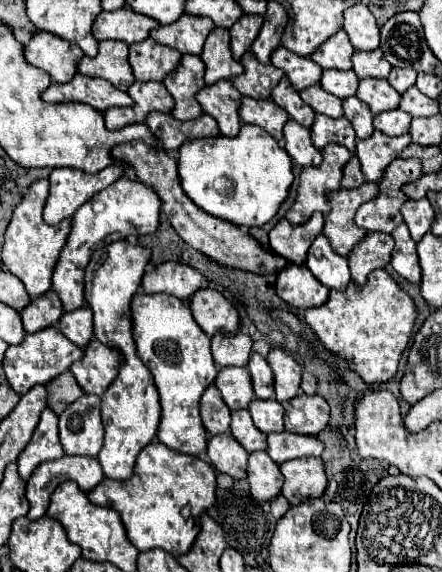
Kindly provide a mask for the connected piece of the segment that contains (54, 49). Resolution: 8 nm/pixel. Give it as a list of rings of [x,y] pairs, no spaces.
[[[36,32],[34,38],[24,46],[26,62],[42,68],[52,76],[52,82],[64,84],[74,78],[78,72],[78,62],[84,52],[72,42],[58,40],[58,36],[48,32]]]

